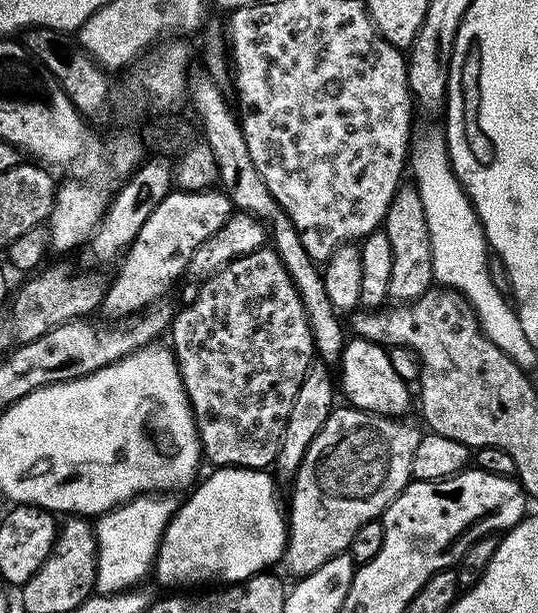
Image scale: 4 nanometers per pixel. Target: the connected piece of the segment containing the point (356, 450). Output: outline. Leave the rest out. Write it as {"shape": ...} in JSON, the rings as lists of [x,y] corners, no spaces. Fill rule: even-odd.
{"shape":[[[341,405],[334,406],[331,417],[327,417],[327,421],[323,425],[323,429],[319,429],[319,433],[315,437],[315,441],[311,441],[311,445],[307,449],[307,453],[303,457],[303,461],[299,465],[297,474],[292,480],[293,486],[293,504],[288,504],[287,507],[287,522],[288,522],[288,543],[285,547],[283,556],[284,566],[289,566],[289,571],[294,577],[302,577],[314,573],[324,562],[329,561],[337,554],[348,552],[351,541],[355,537],[355,533],[359,533],[359,529],[363,529],[363,525],[367,525],[373,519],[381,519],[385,514],[385,510],[391,505],[391,501],[395,501],[395,497],[399,497],[399,493],[411,481],[413,470],[411,469],[411,461],[413,454],[417,448],[419,438],[418,432],[409,431],[405,435],[405,440],[402,443],[397,443],[397,439],[393,434],[396,433],[397,427],[393,423],[377,423],[377,419],[373,415],[368,415],[367,412],[361,411],[357,405]]]}

